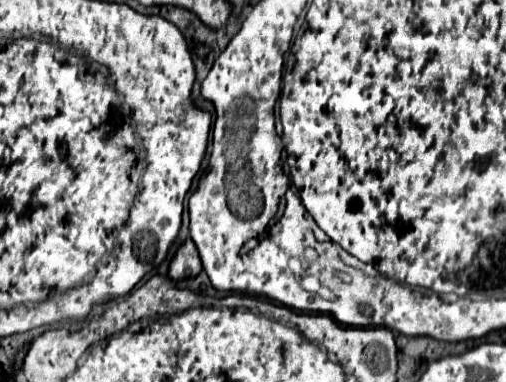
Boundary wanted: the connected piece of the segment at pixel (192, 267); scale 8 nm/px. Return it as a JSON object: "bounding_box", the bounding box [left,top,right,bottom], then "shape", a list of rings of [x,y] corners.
{"bounding_box":[169,239,201,281],"shape":[[[187,239],[173,255],[169,263],[169,277],[179,281],[185,277],[195,277],[201,271],[201,257],[197,255],[197,247],[191,239]]]}

